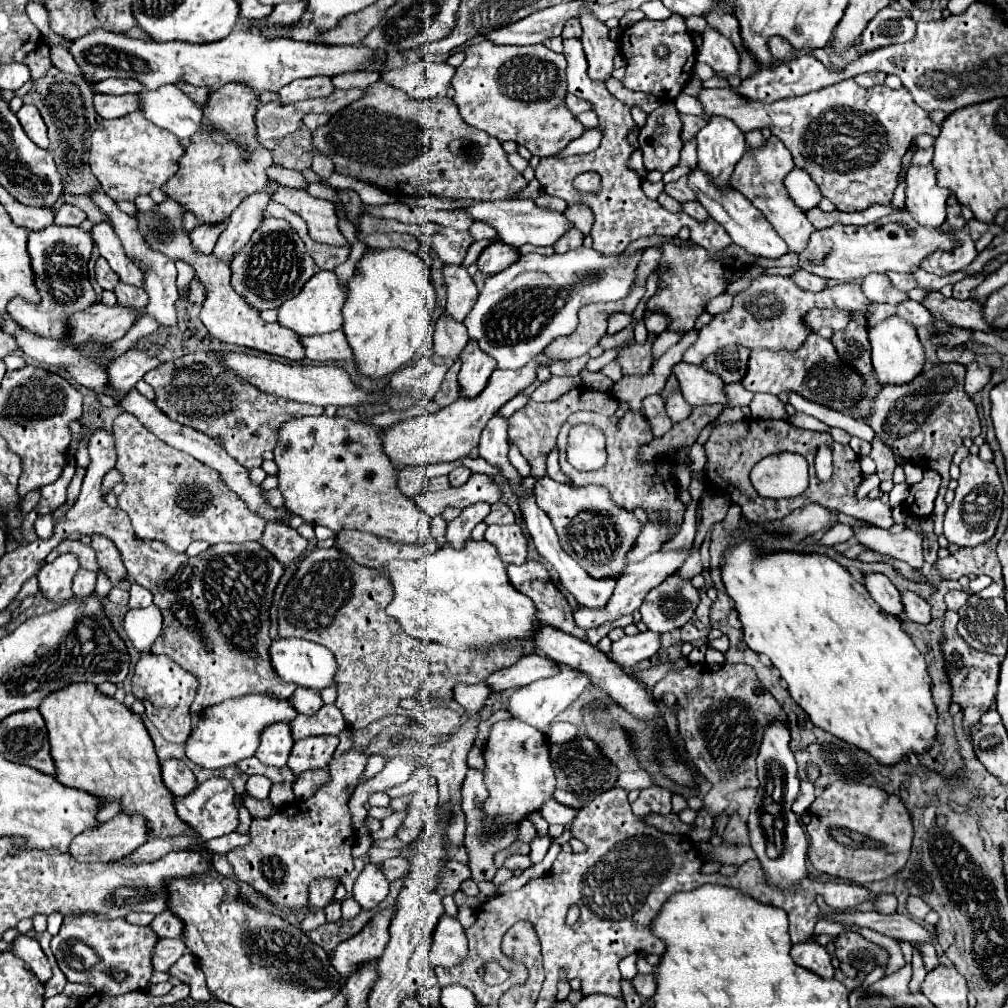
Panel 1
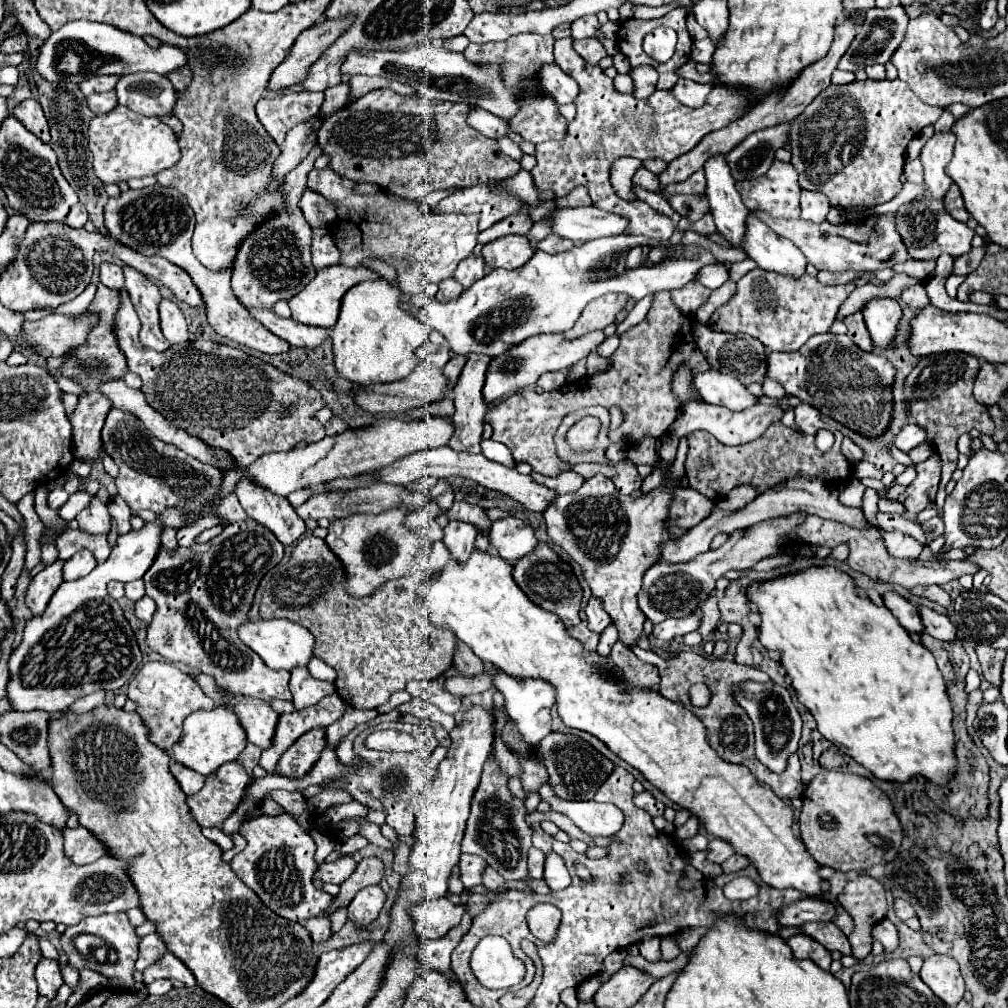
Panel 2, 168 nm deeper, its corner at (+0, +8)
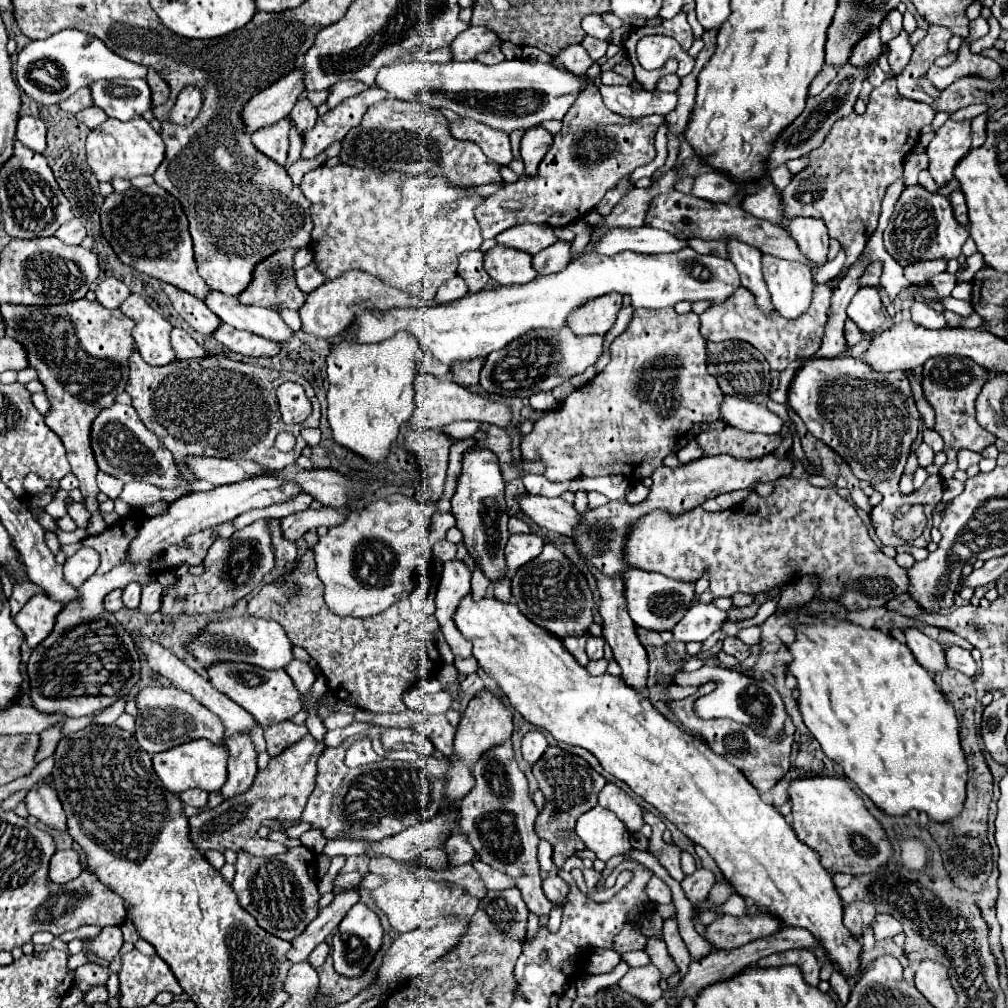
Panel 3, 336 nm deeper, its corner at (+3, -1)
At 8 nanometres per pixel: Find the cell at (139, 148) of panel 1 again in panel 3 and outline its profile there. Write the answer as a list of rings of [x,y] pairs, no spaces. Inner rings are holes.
[[[134,117],[126,123],[108,119],[100,127],[92,129],[86,141],[88,165],[98,181],[110,181],[112,177],[132,179],[138,175],[152,175],[164,159],[164,141],[142,117]]]

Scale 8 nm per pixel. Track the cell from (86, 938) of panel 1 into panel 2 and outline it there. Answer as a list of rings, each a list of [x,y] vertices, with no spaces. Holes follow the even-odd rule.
[[[125,912],[89,916],[89,918],[83,918],[83,922],[79,922],[77,926],[67,926],[67,930],[61,934],[61,946],[71,968],[79,972],[95,970],[103,974],[109,982],[123,984],[125,988],[133,988],[135,984],[133,972],[135,972],[135,960],[139,952],[139,936]]]

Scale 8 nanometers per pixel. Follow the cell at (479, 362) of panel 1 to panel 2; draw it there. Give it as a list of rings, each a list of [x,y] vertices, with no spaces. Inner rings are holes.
[[[467,354],[467,362],[465,368],[453,388],[453,402],[455,402],[455,414],[453,414],[453,422],[455,422],[455,432],[449,440],[449,446],[453,450],[465,450],[465,452],[473,452],[479,454],[481,446],[479,446],[479,438],[483,434],[483,418],[487,412],[487,406],[483,402],[481,390],[483,390],[483,382],[485,382],[485,372],[489,368],[491,358],[487,354]]]

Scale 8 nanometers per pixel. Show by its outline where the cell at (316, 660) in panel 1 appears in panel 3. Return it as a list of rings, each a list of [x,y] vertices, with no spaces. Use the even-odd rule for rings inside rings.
[[[230,617],[230,619],[218,619],[208,623],[192,641],[184,647],[200,665],[206,669],[214,663],[232,661],[232,663],[250,663],[262,669],[282,669],[286,667],[292,657],[292,643],[286,637],[286,631],[276,621],[268,621],[262,617]]]

